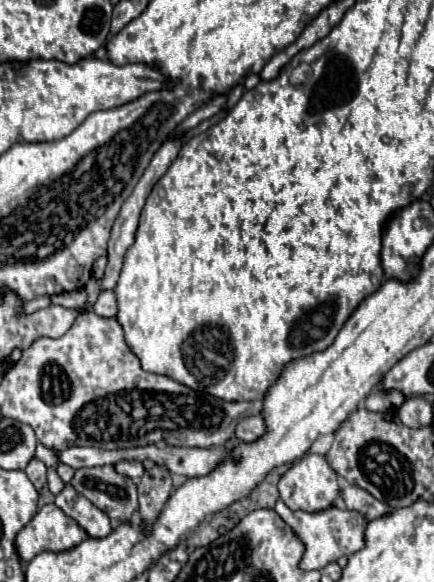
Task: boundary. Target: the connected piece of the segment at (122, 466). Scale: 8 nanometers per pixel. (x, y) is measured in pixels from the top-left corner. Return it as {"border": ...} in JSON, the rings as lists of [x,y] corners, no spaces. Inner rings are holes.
{"border":[[[123,460],[123,462],[115,464],[115,472],[123,474],[123,476],[129,476],[129,478],[141,478],[145,468],[139,460]]]}

